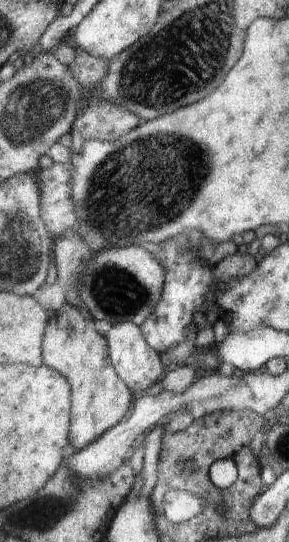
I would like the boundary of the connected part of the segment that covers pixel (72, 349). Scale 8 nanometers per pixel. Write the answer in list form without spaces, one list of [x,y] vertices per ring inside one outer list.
[[[66,301],[50,315],[43,340],[43,357],[47,357],[47,365],[59,369],[59,373],[63,373],[67,381],[71,381],[71,389],[75,389],[77,395],[75,409],[71,409],[71,413],[75,413],[75,425],[71,425],[71,445],[77,450],[89,447],[91,443],[102,437],[103,433],[109,431],[127,415],[131,407],[131,391],[114,370],[106,337],[95,330],[94,320],[87,310],[72,306]]]

